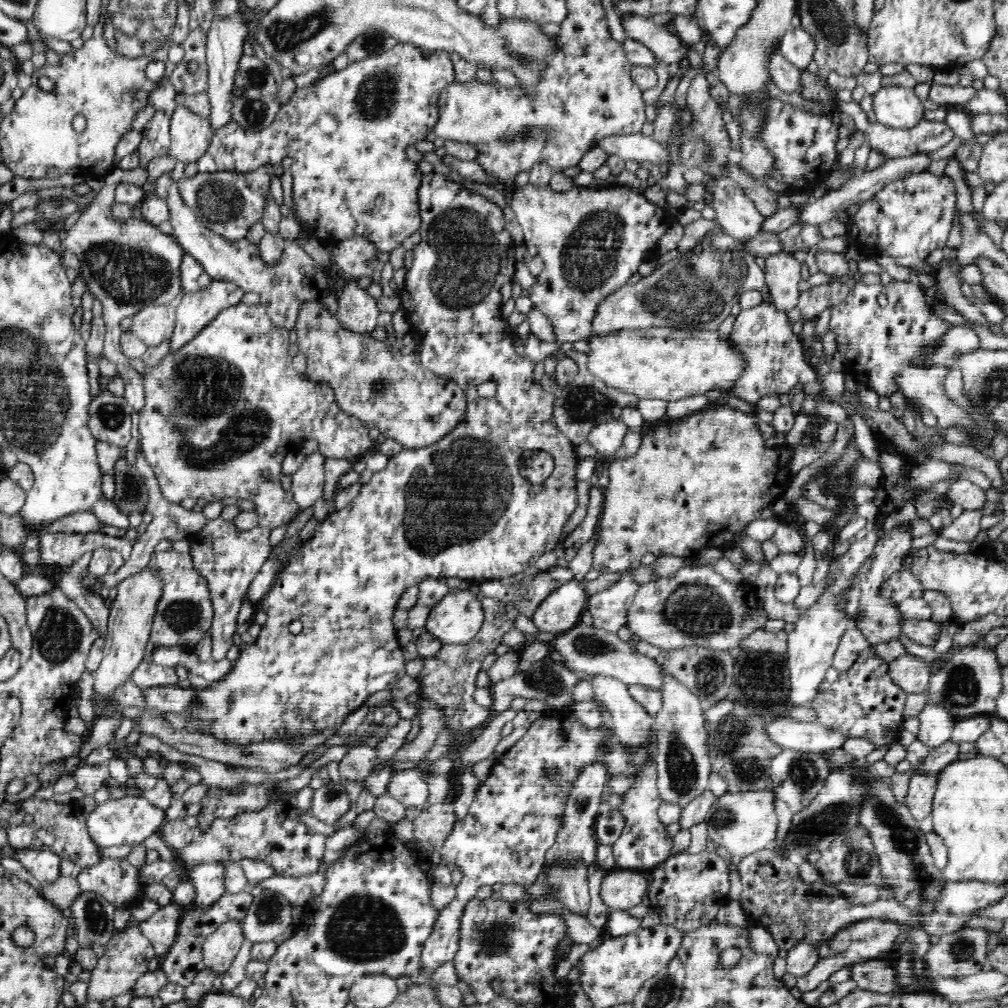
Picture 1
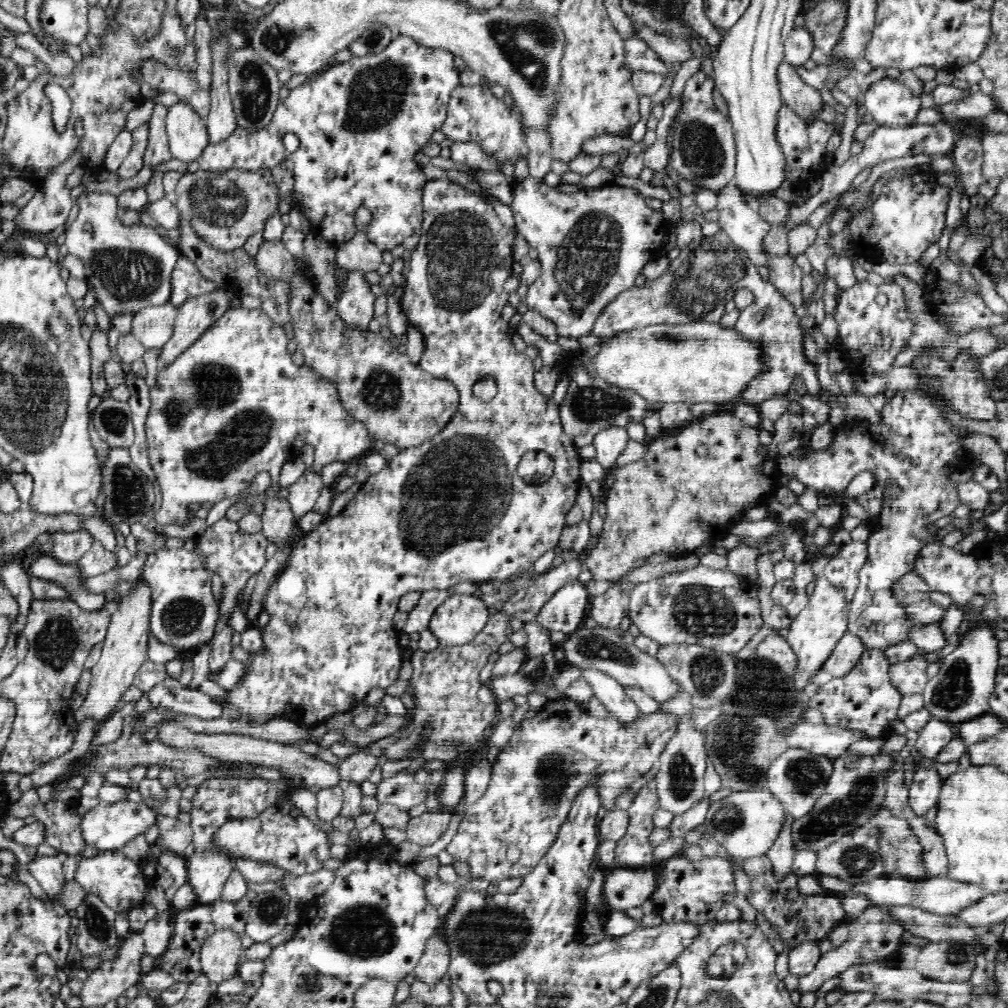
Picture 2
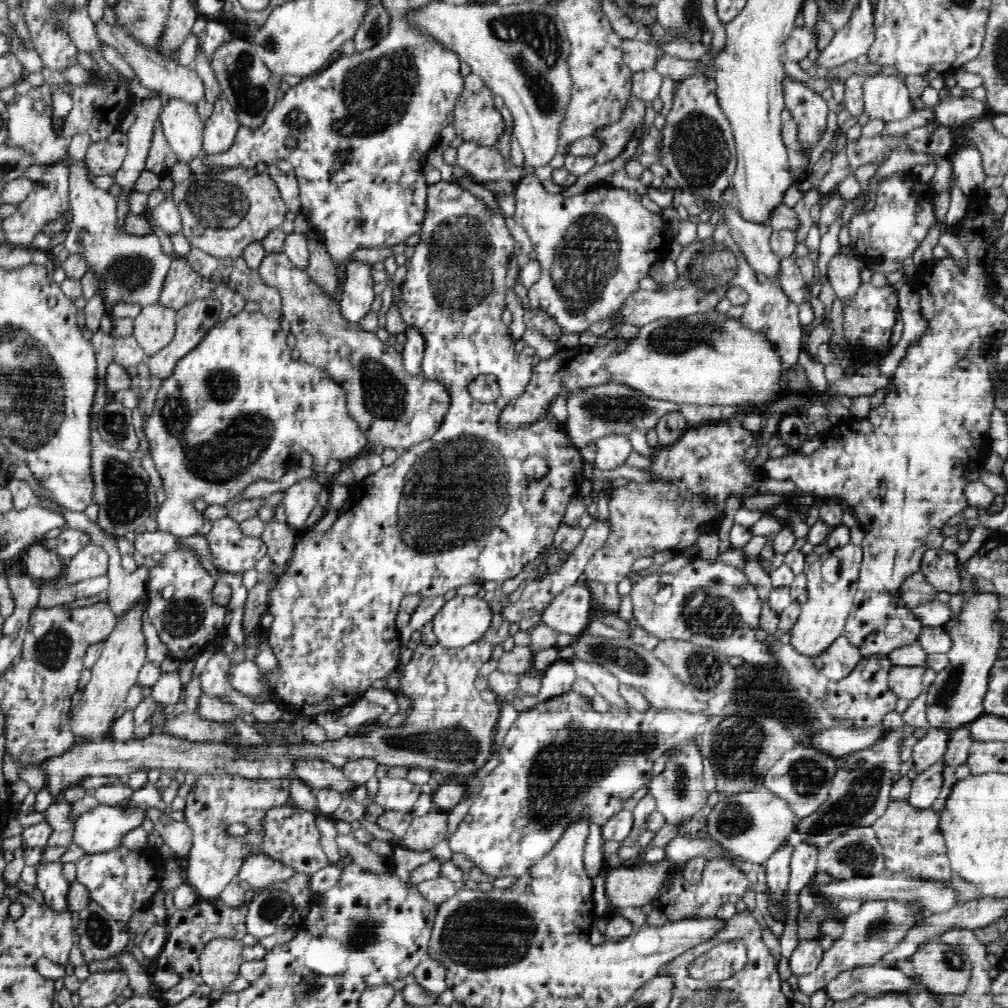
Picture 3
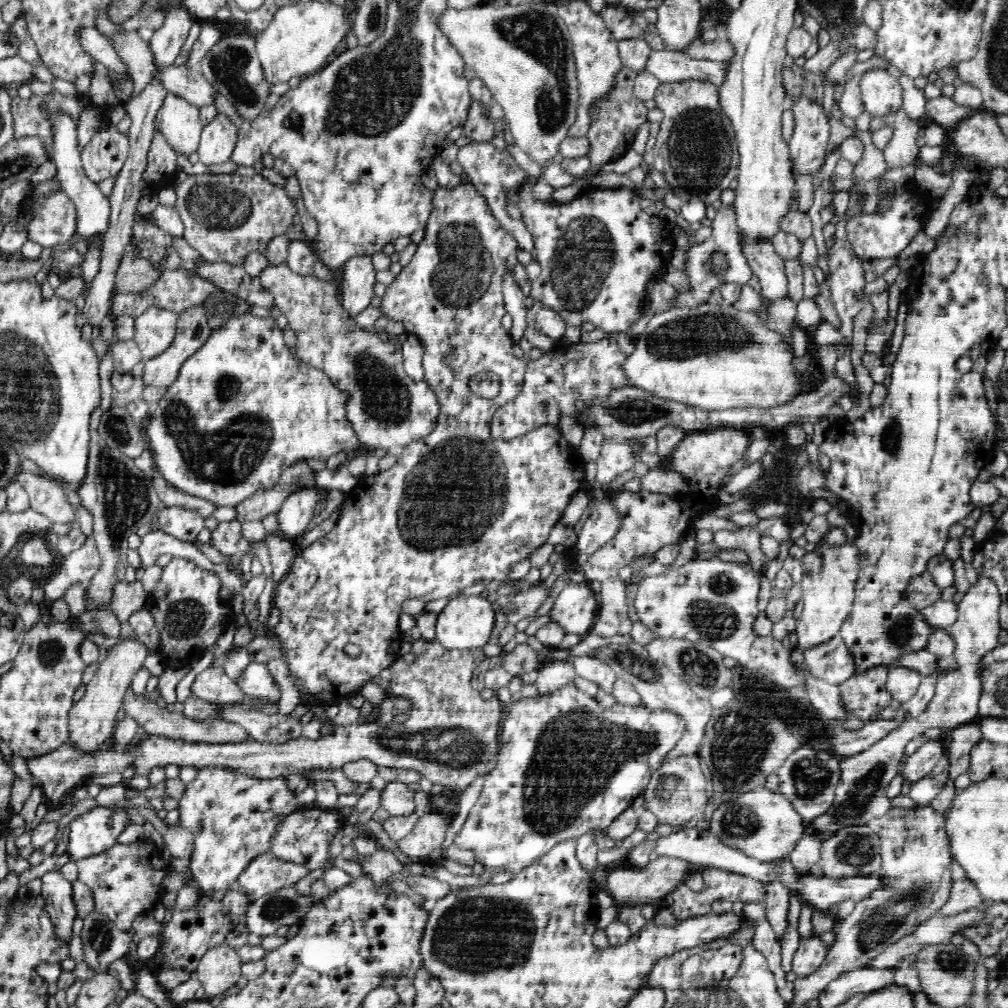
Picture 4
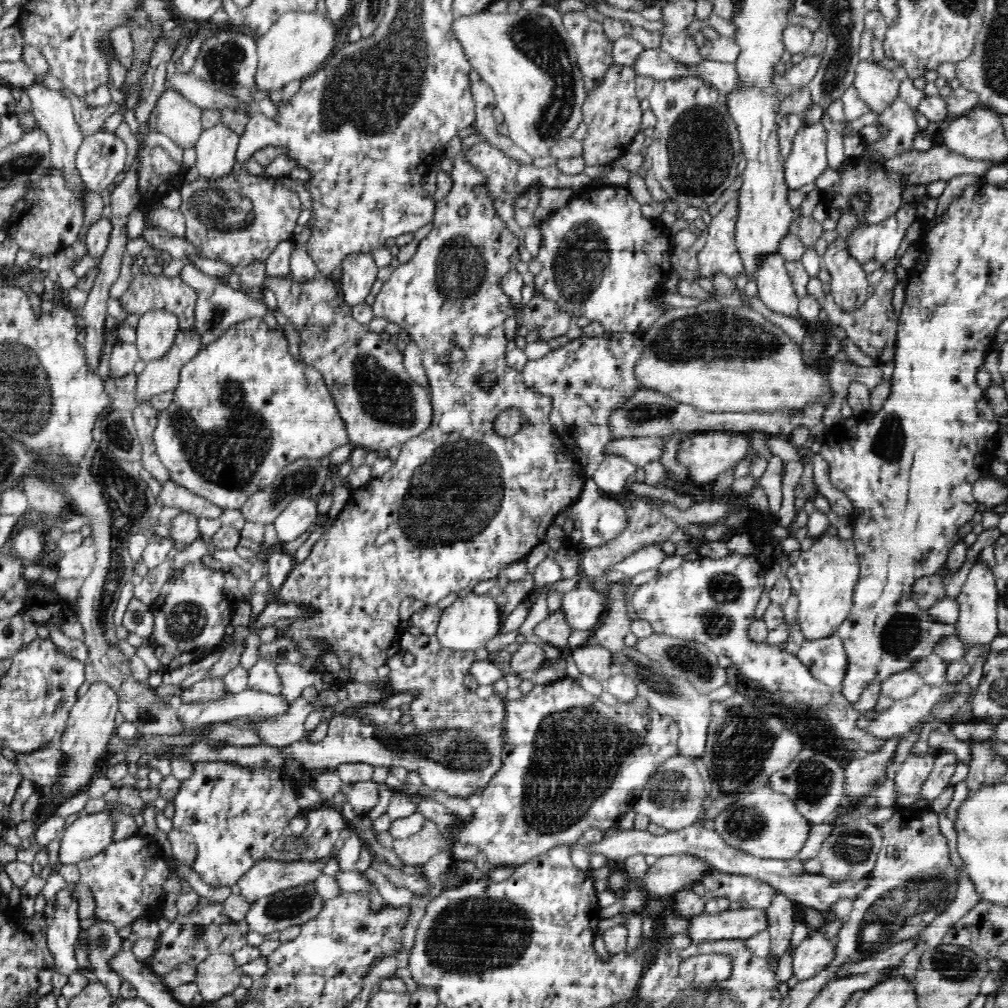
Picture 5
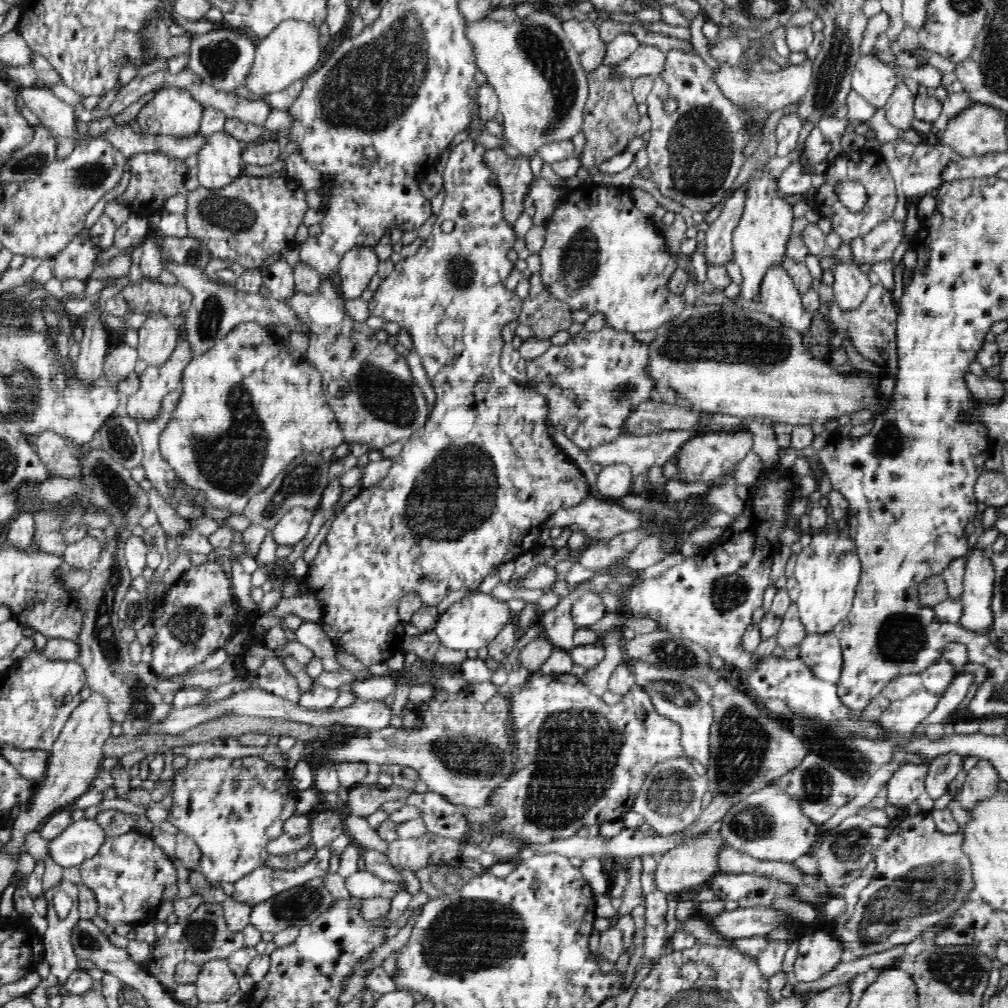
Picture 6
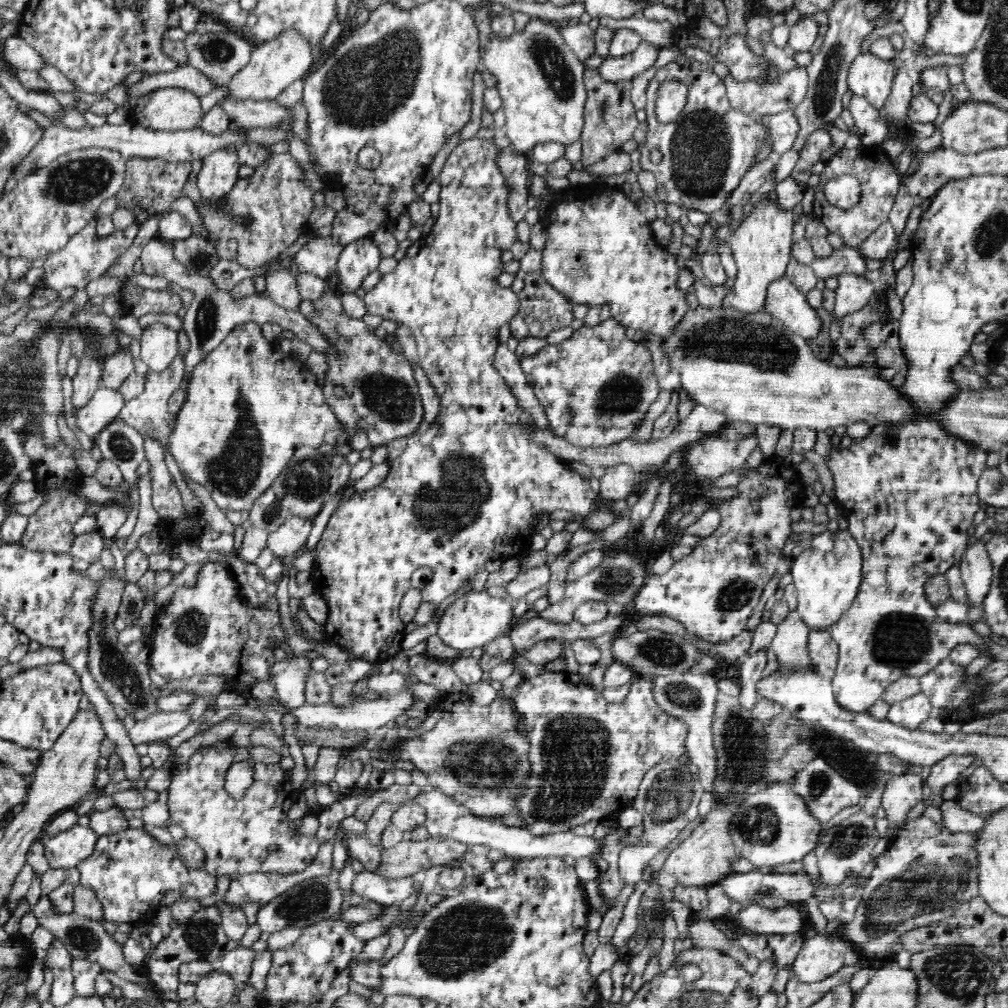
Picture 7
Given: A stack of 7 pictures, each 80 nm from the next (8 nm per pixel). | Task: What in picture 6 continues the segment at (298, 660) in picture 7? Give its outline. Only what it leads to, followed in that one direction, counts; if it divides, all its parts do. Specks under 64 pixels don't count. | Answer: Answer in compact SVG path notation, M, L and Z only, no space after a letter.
M266 658L256 673L251 675L251 682L253 686L294 703L298 703L301 696L298 680L284 667L283 660L277 658Z

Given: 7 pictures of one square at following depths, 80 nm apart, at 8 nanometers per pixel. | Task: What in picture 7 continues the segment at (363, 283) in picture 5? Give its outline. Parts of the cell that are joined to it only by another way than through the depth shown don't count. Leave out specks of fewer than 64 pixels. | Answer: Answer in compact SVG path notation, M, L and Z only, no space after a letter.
M358 239L346 246L337 260L339 294L354 293L360 288L363 278L378 268L381 258L374 239Z

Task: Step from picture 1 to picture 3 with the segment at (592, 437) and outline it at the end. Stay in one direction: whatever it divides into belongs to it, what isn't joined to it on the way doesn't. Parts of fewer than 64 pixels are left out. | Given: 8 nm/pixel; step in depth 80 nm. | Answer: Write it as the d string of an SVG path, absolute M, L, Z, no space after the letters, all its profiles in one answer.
M612 432L608 436L598 438L594 463L600 470L614 470L624 466L626 458L632 452L630 439L624 434Z

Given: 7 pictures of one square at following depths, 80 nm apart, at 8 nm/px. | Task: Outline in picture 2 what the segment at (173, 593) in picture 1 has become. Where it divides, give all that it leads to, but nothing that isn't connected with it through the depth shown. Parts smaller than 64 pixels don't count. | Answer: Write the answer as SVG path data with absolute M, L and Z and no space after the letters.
M184 548L152 550L142 578L153 586L149 630L159 643L174 647L180 654L191 655L198 645L211 641L220 620L220 607L212 595L211 576L198 554Z

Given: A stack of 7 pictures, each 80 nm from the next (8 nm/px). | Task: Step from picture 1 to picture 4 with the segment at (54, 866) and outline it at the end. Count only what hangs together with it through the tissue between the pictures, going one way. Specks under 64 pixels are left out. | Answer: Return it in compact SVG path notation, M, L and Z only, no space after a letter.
M61 871L45 873L41 878L41 895L45 898L44 909L56 923L56 933L72 940L72 926L77 910L72 900L72 883L64 878Z

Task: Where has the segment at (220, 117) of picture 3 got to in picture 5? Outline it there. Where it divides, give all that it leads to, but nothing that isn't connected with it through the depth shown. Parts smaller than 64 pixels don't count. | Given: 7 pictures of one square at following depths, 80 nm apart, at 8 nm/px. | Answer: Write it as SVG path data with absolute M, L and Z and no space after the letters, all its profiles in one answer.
M224 122L203 130L194 146L200 178L207 181L228 177L237 162L239 140L240 136Z

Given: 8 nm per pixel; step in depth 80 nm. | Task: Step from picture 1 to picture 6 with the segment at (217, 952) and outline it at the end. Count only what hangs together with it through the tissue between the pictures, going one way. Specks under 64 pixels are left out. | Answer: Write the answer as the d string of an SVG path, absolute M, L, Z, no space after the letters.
M215 957L200 965L195 985L198 1000L205 1003L227 1002L239 990L239 978L224 957Z

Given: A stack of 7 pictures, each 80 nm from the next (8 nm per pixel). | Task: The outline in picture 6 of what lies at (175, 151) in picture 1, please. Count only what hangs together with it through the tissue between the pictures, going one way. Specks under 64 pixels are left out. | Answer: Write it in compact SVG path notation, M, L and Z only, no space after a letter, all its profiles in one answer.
M166 87L156 91L135 120L149 135L190 138L198 134L204 108L187 90Z

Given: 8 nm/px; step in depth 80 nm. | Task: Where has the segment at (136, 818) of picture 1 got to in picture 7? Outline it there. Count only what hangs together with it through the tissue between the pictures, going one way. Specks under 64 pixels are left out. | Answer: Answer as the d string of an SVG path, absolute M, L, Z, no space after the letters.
M74 824L53 837L44 837L45 857L49 868L66 870L76 867L93 854L99 835L89 826Z

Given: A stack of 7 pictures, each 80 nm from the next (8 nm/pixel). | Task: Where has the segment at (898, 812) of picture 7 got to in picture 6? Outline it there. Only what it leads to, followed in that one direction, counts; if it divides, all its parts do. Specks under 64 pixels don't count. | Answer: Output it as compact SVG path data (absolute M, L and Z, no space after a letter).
M925 761L919 765L911 762L902 765L887 782L887 803L900 807L918 801L918 797L925 792L928 771L929 765Z

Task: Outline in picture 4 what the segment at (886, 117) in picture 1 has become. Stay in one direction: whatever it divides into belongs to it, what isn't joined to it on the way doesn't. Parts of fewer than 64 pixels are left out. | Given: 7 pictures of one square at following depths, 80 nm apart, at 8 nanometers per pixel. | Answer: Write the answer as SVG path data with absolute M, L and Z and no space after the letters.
M870 70L860 79L865 111L872 118L896 115L902 110L903 90L899 80L887 70Z

